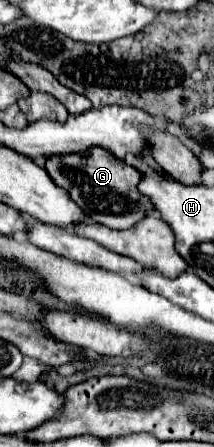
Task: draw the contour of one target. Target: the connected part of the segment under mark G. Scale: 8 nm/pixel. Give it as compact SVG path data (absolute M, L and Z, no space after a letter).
M91 148L87 154L47 156L43 168L51 176L51 180L59 188L63 188L71 196L71 200L85 212L89 222L105 224L113 230L125 230L153 212L149 200L141 196L135 186L141 180L141 174L133 166L115 158L105 148Z

